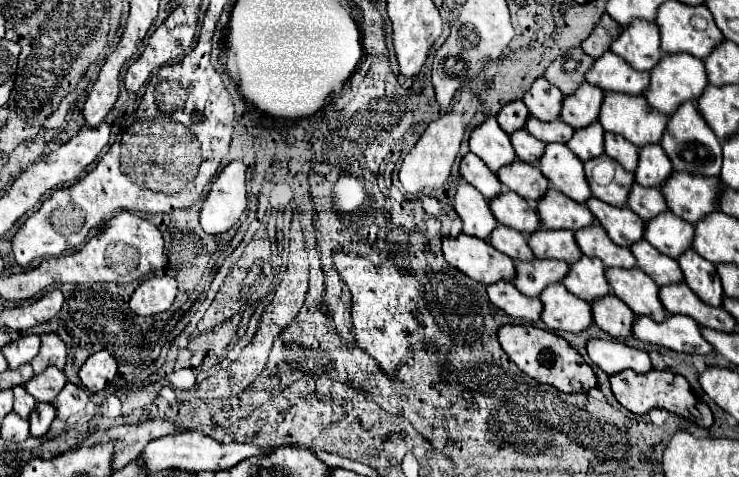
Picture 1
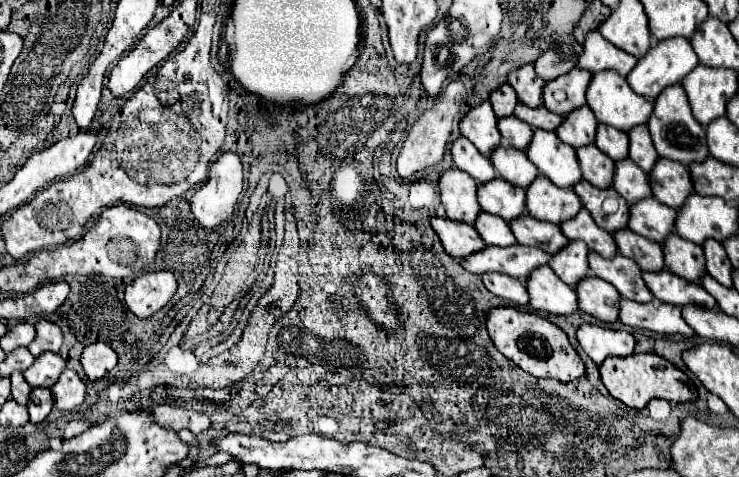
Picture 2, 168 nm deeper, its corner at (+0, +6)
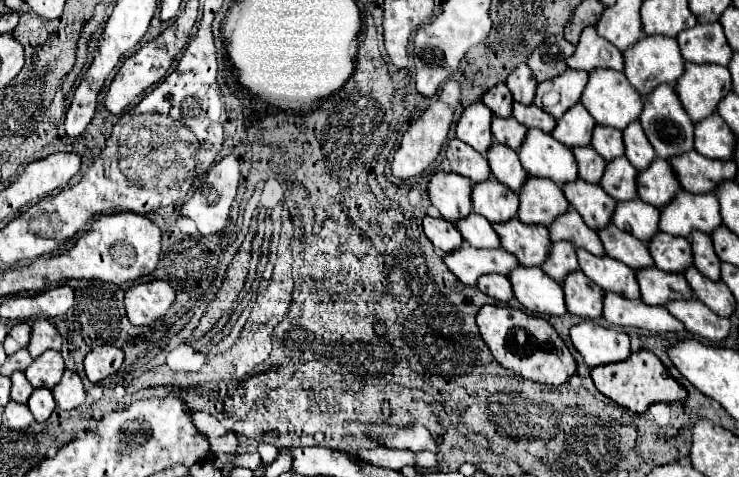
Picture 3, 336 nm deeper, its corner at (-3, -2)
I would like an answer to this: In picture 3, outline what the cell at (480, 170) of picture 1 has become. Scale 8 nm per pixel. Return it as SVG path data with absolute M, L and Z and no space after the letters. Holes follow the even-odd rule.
M452 138L448 142L446 158L450 162L452 172L470 178L474 184L484 182L484 180L490 178L490 166L488 166L486 158L458 138Z

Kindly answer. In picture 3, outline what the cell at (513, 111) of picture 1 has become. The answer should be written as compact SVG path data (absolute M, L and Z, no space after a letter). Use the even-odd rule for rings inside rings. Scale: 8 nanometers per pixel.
M496 84L492 86L492 90L488 90L484 96L482 96L482 102L492 110L494 116L500 116L500 118L508 118L512 116L512 94L510 90L504 86L504 84Z

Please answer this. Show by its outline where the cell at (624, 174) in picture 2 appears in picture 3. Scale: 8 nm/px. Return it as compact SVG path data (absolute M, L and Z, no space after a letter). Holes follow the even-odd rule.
M624 156L614 158L612 162L606 164L604 176L600 178L600 186L614 200L632 200L632 198L638 198L636 176L638 176L638 170L634 170L634 166L630 166L630 162Z

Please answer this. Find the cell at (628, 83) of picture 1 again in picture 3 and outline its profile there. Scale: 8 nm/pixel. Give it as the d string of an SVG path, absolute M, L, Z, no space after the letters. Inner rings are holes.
M588 26L582 30L582 38L576 44L574 54L568 58L568 68L574 70L594 70L594 68L612 68L612 70L622 70L624 60L620 50L614 50L610 42L602 40L596 32L596 28Z

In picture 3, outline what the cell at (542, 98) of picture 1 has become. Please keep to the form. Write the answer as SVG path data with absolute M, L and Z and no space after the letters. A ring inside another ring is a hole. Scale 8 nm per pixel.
M518 64L510 76L506 78L506 86L512 92L516 102L522 104L532 104L534 102L534 92L536 92L536 80L532 70L526 64Z

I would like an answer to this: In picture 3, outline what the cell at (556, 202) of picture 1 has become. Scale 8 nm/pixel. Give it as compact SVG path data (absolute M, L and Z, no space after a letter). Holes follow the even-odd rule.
M530 176L520 188L518 198L518 218L524 224L550 226L554 218L566 212L566 208L570 206L562 194L562 188L548 178Z

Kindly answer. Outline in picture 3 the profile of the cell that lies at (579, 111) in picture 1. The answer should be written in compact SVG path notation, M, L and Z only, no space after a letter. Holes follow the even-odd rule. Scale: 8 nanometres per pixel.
M568 68L566 74L560 74L558 78L550 78L546 82L538 84L534 104L538 108L546 110L548 114L552 114L554 118L560 118L570 106L574 106L580 100L586 82L588 82L588 74L586 72L582 72L582 70L570 70ZM548 92L556 92L558 94L558 102L552 104L552 106L544 106L544 102L542 102L542 98Z

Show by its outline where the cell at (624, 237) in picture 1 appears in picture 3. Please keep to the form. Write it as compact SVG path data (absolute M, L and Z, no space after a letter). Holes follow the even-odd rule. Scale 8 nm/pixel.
M574 180L570 184L564 184L562 192L564 192L566 200L570 202L570 206L578 210L578 214L582 216L582 220L586 222L588 228L600 230L606 224L610 224L616 200L610 198L602 190L602 186Z

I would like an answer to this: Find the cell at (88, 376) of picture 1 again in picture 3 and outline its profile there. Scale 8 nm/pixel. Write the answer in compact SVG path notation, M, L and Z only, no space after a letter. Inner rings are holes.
M96 346L84 358L86 378L90 382L100 382L110 374L114 374L122 366L122 360L124 360L124 354L116 346Z

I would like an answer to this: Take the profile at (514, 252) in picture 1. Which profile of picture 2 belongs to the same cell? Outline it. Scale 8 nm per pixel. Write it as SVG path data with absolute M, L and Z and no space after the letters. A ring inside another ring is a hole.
M481 212L475 222L475 230L479 236L493 246L513 246L517 240L513 238L513 232L509 228L509 222L505 222L499 216L491 216L487 212Z

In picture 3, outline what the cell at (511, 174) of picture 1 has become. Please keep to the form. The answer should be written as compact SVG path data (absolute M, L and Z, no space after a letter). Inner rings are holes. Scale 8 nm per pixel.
M498 142L492 144L492 148L486 154L492 176L502 182L504 186L508 186L510 190L518 192L522 188L522 184L526 182L528 174L526 170L520 166L518 154L514 150L510 150L508 146L502 146Z

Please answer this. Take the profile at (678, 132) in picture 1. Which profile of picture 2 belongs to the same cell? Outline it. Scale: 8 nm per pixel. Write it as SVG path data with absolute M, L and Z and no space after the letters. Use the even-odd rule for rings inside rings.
M673 84L667 86L653 102L653 114L647 122L649 130L651 130L651 138L653 144L659 152L661 158L669 158L681 164L693 164L693 162L705 162L709 156L707 150L707 136L705 136L705 128L695 120L687 94L683 90L681 84Z

